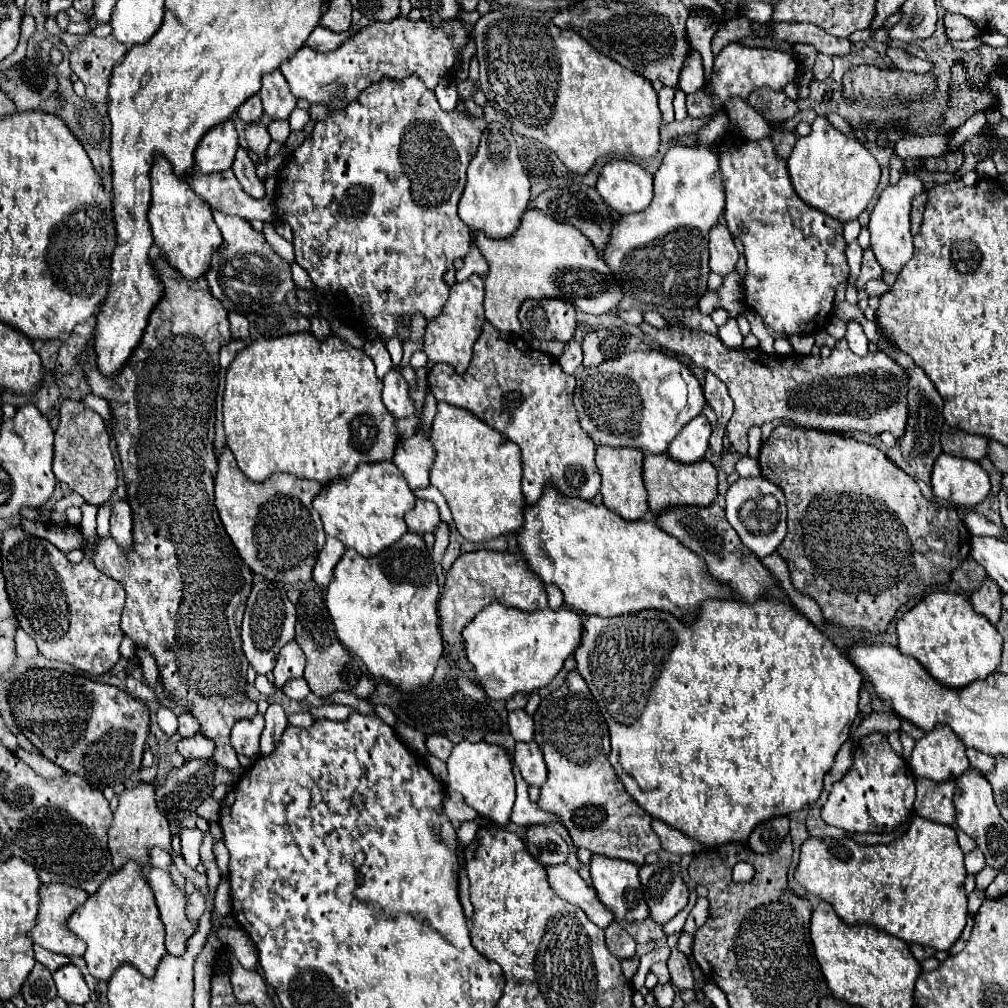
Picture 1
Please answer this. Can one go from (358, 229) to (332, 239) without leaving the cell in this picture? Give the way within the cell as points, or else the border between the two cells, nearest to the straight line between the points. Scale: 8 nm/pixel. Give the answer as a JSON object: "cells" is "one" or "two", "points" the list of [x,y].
{"cells":"one","points":[[348,241]]}

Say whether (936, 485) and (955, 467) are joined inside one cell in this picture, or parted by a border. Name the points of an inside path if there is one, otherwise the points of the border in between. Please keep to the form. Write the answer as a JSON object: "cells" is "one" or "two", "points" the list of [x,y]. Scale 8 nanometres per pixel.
{"cells":"one","points":[[941,485]]}

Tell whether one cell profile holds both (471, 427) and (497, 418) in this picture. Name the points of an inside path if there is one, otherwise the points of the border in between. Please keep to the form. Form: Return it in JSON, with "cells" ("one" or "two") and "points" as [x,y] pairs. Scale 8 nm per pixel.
{"cells":"two","points":[[438,402],[444,402],[451,406],[468,410],[479,420],[485,422],[487,426],[496,430],[501,436],[517,444],[521,449],[523,467]]}

